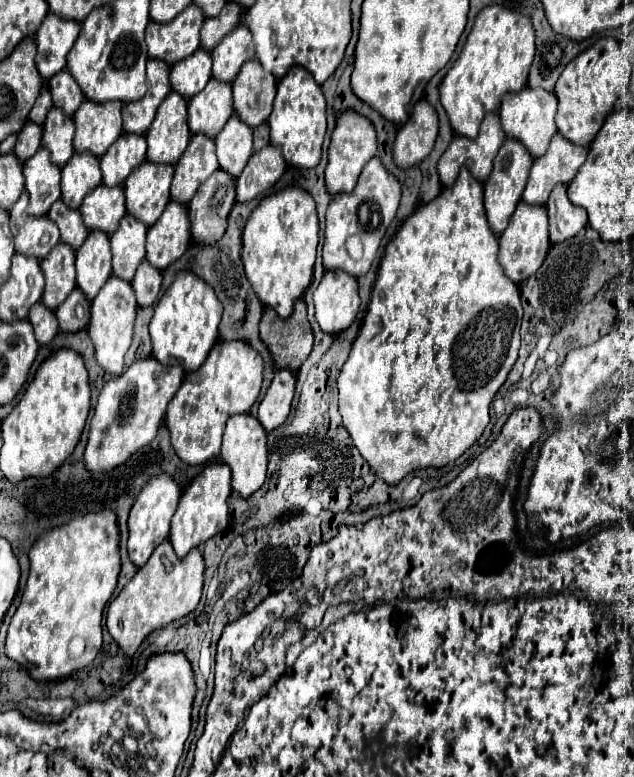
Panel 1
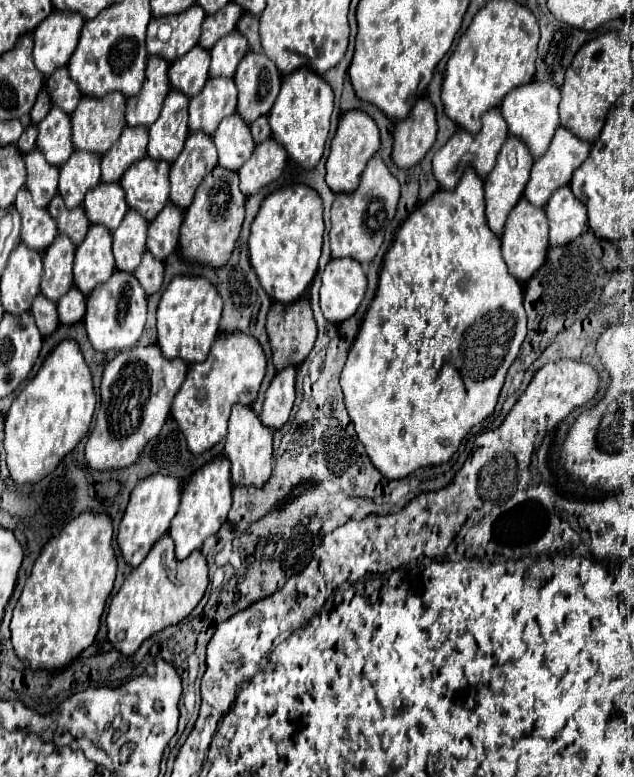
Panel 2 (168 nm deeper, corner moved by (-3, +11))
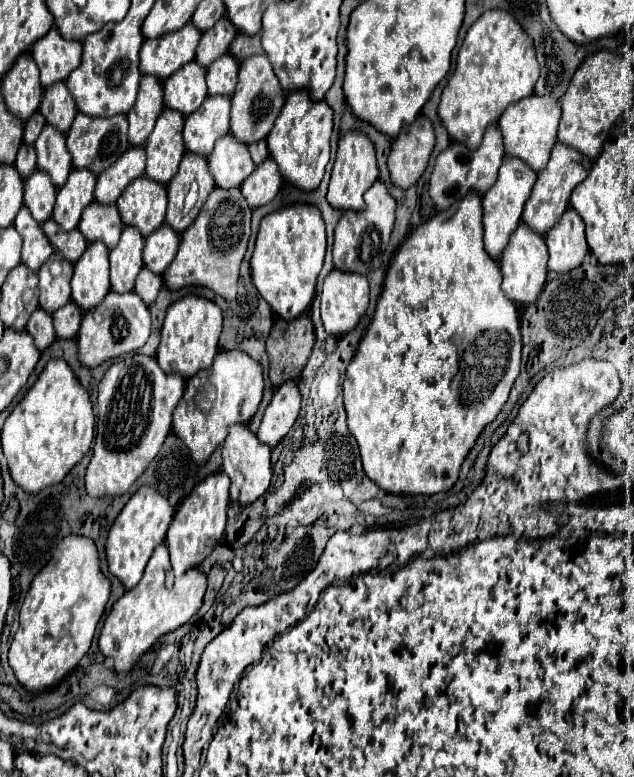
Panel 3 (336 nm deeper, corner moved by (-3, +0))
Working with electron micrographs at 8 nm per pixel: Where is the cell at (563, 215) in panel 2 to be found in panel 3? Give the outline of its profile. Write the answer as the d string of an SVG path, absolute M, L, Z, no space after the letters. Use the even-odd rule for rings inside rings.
M567 208L557 224L545 234L545 244L549 248L549 270L569 272L577 268L589 252L583 218L573 208Z

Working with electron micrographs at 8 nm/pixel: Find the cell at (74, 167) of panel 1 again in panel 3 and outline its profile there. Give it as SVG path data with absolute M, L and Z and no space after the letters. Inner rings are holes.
M87 168L71 170L67 182L57 192L57 202L53 208L53 218L61 228L65 230L77 228L81 212L93 202L93 192L97 182L95 178L97 176Z

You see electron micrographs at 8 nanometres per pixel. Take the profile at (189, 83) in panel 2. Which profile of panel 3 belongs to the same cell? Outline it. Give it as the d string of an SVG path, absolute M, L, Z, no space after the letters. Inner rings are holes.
M195 60L185 64L185 68L177 70L173 76L169 76L169 80L163 80L163 90L167 108L173 108L185 116L195 112L207 98L205 68Z

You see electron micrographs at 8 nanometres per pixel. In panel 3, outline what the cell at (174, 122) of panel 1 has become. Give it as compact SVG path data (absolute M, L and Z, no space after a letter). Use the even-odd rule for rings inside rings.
M165 108L147 138L147 168L145 174L161 184L167 184L179 170L179 162L185 154L185 144L181 136L183 114Z

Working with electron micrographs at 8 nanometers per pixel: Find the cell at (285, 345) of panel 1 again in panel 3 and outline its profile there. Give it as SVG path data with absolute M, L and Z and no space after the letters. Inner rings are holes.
M307 314L285 322L277 320L273 324L273 332L267 340L269 354L269 380L275 388L279 388L287 380L297 380L301 370L305 368L311 350L315 344L313 322Z

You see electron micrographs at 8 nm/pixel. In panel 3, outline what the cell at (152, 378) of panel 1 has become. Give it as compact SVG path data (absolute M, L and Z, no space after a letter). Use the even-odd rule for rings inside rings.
M143 354L125 356L123 360L115 362L99 382L99 398L97 398L97 430L95 430L95 444L93 454L87 466L85 484L89 496L121 496L125 494L133 482L145 472L149 462L161 450L169 430L171 430L171 414L179 404L185 392L185 378L177 374L165 374L157 360Z

